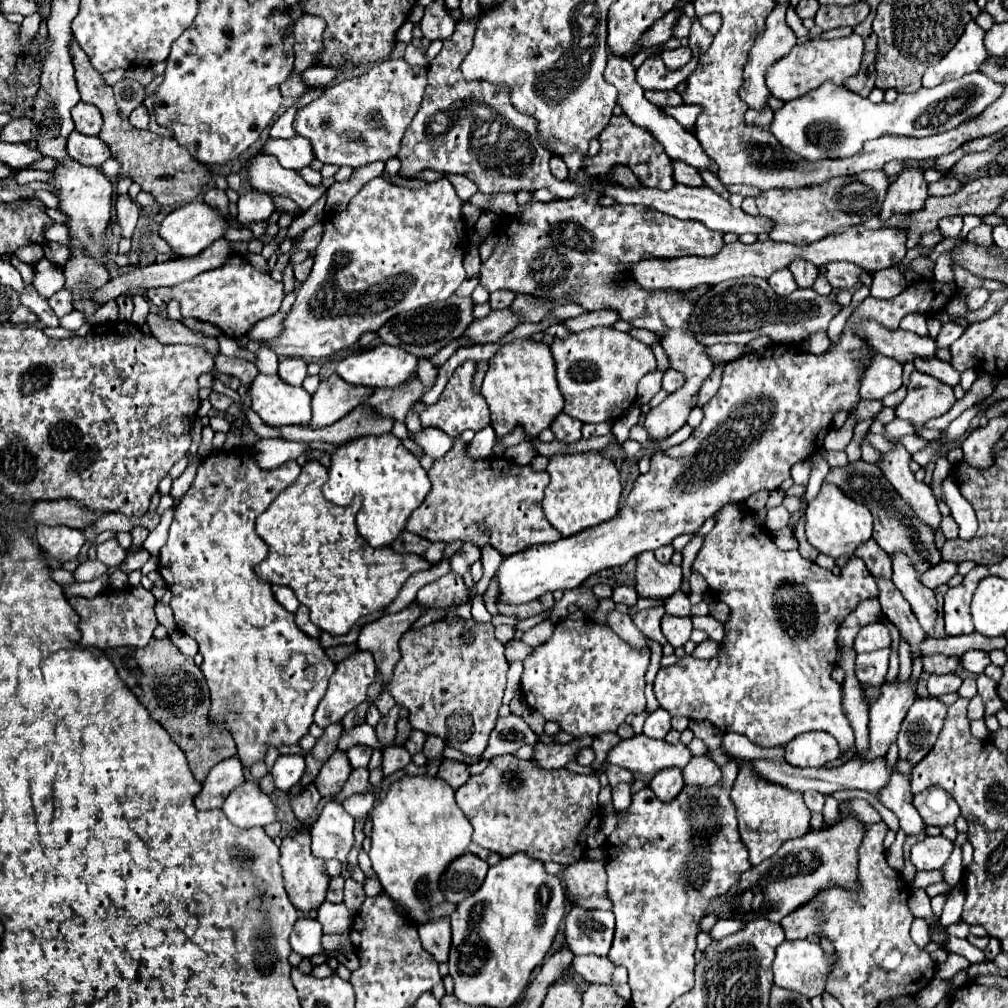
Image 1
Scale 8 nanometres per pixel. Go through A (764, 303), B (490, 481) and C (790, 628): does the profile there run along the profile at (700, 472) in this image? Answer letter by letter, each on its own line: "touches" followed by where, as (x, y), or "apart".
A: touches (786, 344)
B: touches (531, 546)
C: touches (726, 505)

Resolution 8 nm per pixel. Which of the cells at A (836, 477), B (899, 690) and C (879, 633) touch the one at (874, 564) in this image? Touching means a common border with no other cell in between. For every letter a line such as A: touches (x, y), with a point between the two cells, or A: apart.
A: touches (879, 546)
B: apart
C: apart

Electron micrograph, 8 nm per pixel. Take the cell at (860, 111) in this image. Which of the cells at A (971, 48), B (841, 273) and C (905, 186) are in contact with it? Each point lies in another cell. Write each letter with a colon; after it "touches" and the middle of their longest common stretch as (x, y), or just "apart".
A: touches (948, 80)
B: apart
C: apart

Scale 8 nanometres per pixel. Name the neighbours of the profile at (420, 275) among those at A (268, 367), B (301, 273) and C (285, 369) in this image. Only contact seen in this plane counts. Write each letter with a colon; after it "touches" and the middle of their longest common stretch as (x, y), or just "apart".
A: touches (271, 349)
B: touches (310, 271)
C: touches (297, 357)

